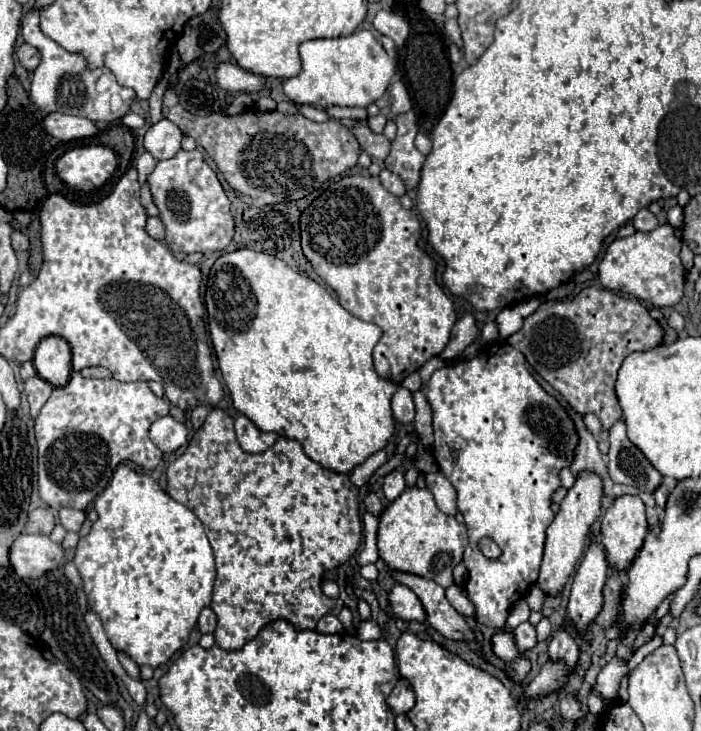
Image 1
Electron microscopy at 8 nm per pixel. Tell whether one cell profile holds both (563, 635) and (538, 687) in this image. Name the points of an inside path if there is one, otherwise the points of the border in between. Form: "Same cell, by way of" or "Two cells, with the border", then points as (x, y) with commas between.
Two cells, with the border (550, 660), (553, 660), (554, 662), (564, 662), (564, 664), (566, 664), (566, 666), (568, 667), (570, 673)

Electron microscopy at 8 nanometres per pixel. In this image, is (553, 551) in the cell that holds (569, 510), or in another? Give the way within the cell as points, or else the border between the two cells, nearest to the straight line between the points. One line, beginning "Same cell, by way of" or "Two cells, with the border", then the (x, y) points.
Same cell, by way of (559, 529)

